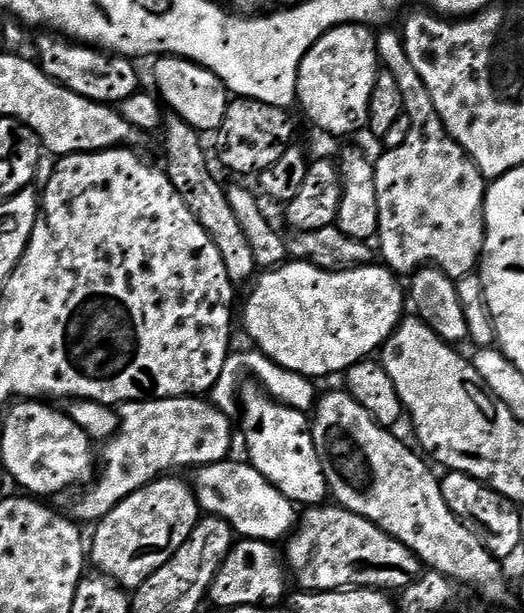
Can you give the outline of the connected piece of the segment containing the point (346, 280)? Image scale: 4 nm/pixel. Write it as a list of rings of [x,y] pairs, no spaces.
[[[291,259],[254,278],[251,294],[243,305],[243,329],[251,336],[255,344],[252,346],[282,369],[312,379],[331,377],[334,373],[343,375],[358,361],[368,360],[374,349],[375,352],[382,350],[399,322],[404,320],[405,289],[399,286],[399,281],[396,274],[379,263],[356,265],[354,269],[322,269]]]

